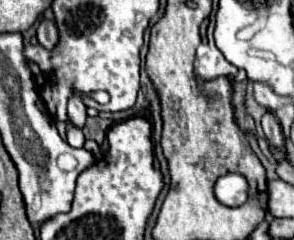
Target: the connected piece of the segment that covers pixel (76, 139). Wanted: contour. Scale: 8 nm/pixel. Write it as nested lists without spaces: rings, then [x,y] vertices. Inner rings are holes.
[[[69,120],[67,121],[67,142],[75,148],[83,147],[85,142],[82,130],[73,125]]]

